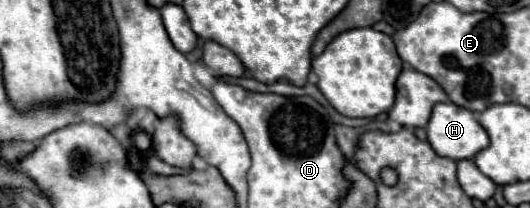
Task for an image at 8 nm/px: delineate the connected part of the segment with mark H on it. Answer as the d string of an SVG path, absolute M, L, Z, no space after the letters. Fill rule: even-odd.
M453 102L437 104L425 130L433 150L451 160L473 158L479 150L489 146L487 132L475 114Z

